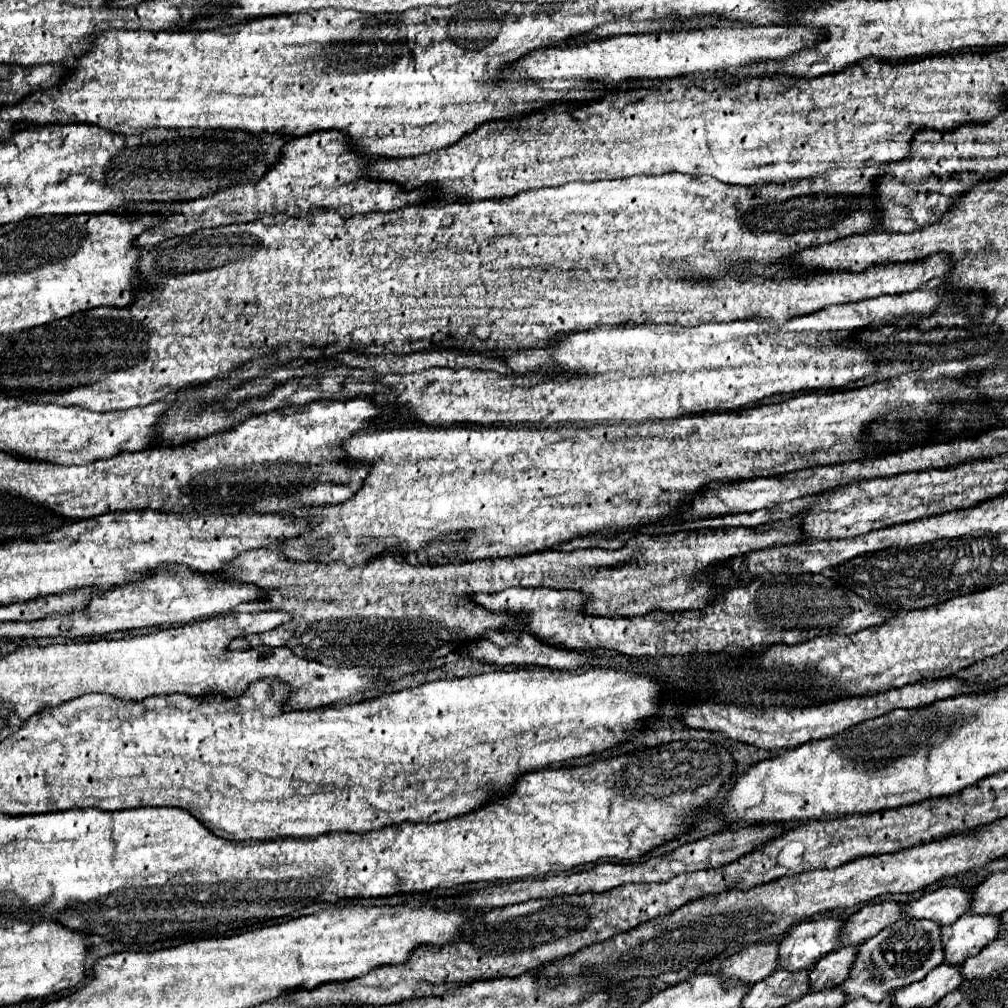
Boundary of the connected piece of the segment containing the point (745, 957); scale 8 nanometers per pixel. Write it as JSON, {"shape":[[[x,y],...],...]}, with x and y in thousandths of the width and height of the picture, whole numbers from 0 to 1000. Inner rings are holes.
{"shape":[[[745,937],[717,952],[713,966],[723,972],[735,972],[741,978],[761,970],[771,962],[773,937]]]}

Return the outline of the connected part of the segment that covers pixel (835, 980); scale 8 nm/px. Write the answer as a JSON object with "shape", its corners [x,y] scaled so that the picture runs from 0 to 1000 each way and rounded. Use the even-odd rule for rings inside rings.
{"shape":[[[834,938],[832,942],[816,948],[803,964],[803,980],[826,980],[826,976],[834,976],[842,968],[848,942],[848,938]]]}

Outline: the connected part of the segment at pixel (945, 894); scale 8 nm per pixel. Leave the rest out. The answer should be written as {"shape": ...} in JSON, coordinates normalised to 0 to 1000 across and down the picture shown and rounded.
{"shape":[[[932,881],[928,885],[916,887],[912,893],[904,897],[898,897],[894,905],[900,911],[910,911],[910,913],[918,911],[930,915],[932,919],[939,919],[961,903],[961,893],[963,893],[963,883]]]}

